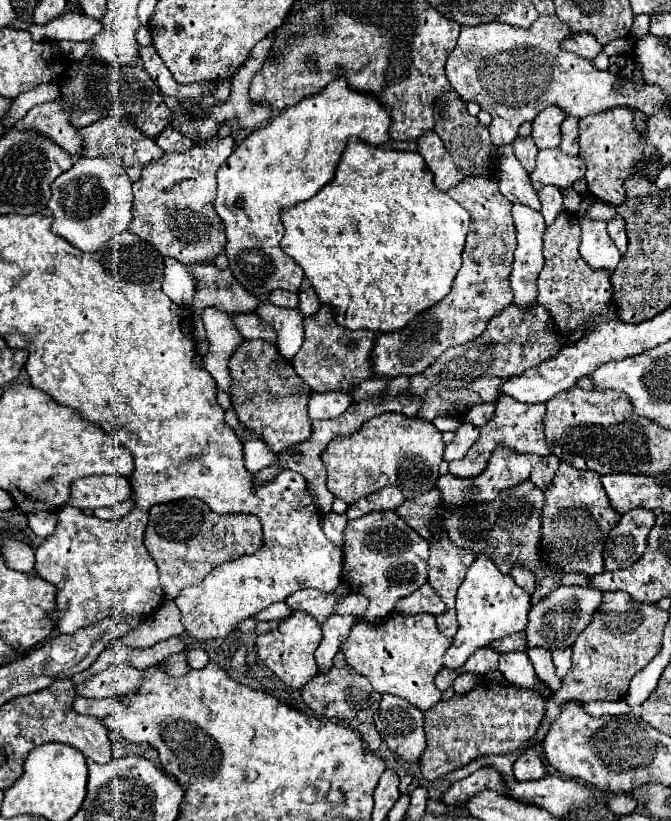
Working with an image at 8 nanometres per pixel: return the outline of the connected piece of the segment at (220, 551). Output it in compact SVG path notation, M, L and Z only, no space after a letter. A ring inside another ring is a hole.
M199 499L159 503L149 509L145 547L161 573L161 589L167 599L175 599L185 587L199 585L215 567L263 547L263 527L257 515L233 513L217 515Z

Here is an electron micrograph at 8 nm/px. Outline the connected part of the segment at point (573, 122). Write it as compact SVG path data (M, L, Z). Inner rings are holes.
M567 117L561 125L561 145L559 149L565 155L577 155L579 145L577 145L577 117Z

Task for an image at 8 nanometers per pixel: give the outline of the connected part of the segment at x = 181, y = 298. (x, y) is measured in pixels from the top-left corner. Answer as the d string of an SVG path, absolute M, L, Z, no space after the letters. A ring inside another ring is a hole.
M169 257L165 259L163 289L165 289L165 295L169 295L169 299L173 303L193 309L193 299L197 293L193 275L187 271L185 265L181 265L179 261L173 261Z

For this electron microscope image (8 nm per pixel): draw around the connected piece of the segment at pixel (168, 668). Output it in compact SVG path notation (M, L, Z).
M181 651L181 653L169 655L167 659L163 659L163 661L159 663L159 669L161 669L163 673L167 673L169 677L183 677L183 675L187 675L187 673L191 671L191 667L189 667L189 663L187 663L187 653Z

